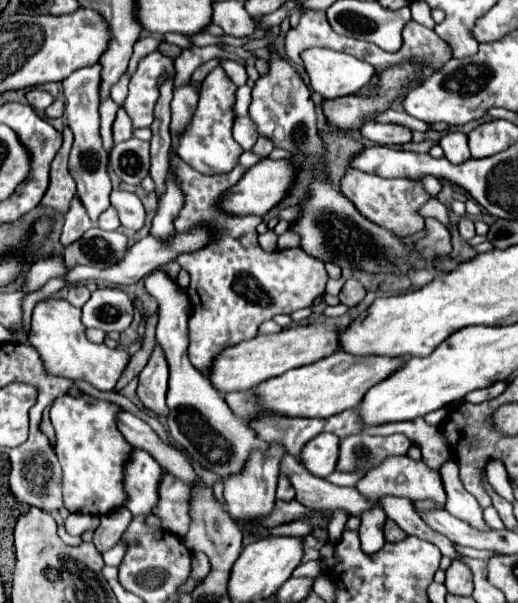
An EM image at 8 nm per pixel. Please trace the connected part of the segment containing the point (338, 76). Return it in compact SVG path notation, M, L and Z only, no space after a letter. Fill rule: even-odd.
M306 49L302 51L302 67L308 73L312 91L324 99L338 99L356 93L374 75L368 63L332 49Z

